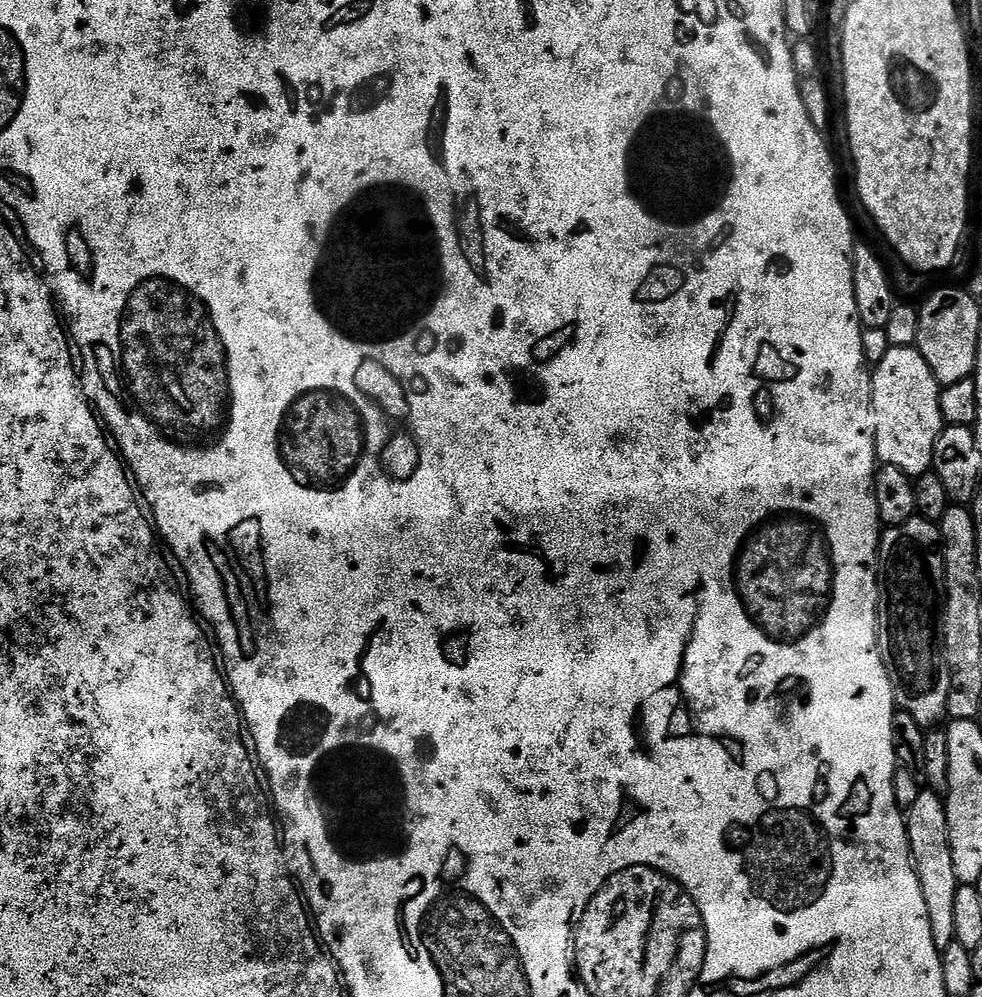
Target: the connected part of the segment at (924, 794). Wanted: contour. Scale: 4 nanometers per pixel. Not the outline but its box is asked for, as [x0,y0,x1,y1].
[906,790,958,953]

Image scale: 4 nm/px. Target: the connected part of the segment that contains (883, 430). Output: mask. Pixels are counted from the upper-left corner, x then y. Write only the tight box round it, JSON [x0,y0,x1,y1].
[872,347,942,477]

